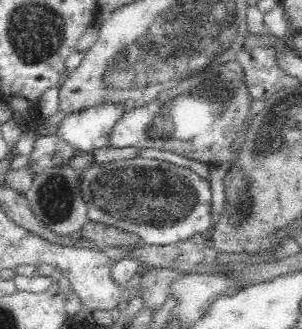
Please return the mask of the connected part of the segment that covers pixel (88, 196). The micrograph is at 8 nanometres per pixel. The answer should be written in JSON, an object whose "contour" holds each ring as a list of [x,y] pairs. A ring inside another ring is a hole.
{"contour":[[[140,156],[103,163],[93,160],[79,176],[88,222],[133,234],[147,246],[177,246],[195,234],[208,236],[212,230],[209,185],[189,168]]]}

